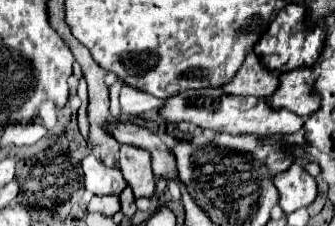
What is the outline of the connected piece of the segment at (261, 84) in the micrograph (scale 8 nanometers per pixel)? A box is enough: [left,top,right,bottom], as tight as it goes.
[223,50,279,98]

